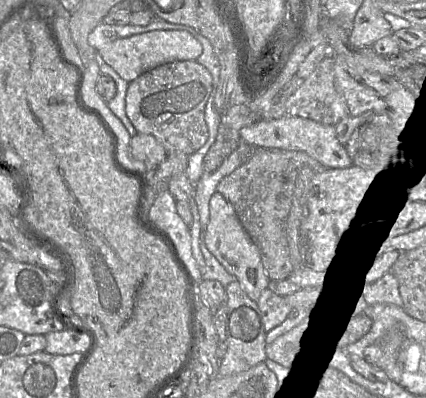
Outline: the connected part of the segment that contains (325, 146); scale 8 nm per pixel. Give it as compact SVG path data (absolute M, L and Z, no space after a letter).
M301 117L262 119L243 127L239 134L242 142L252 147L304 152L326 169L346 168L353 165L345 145L337 139L335 126L311 119Z

